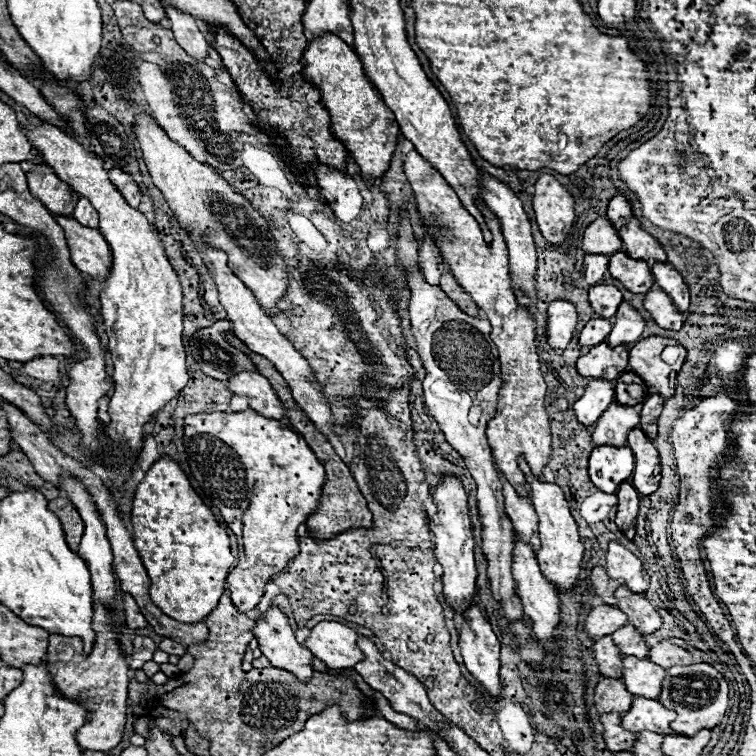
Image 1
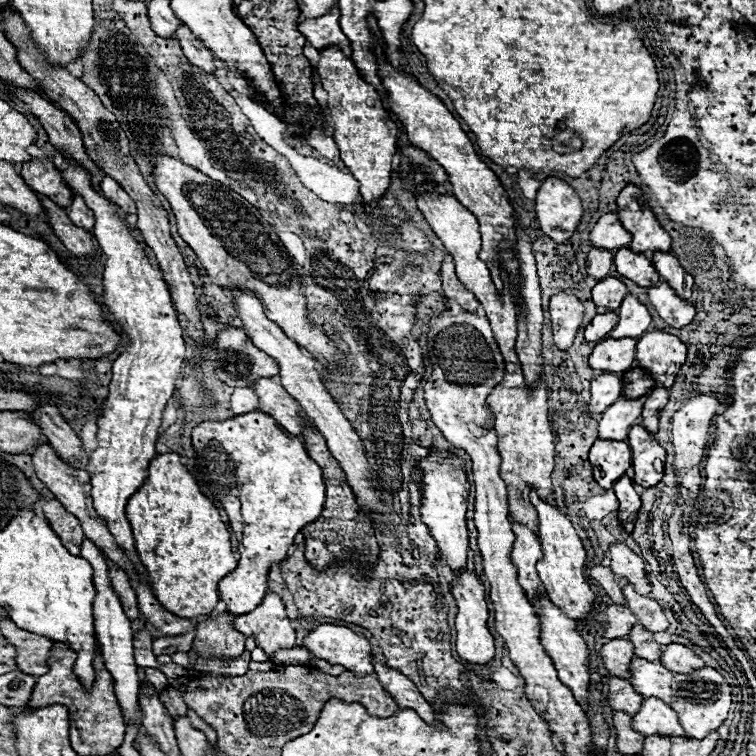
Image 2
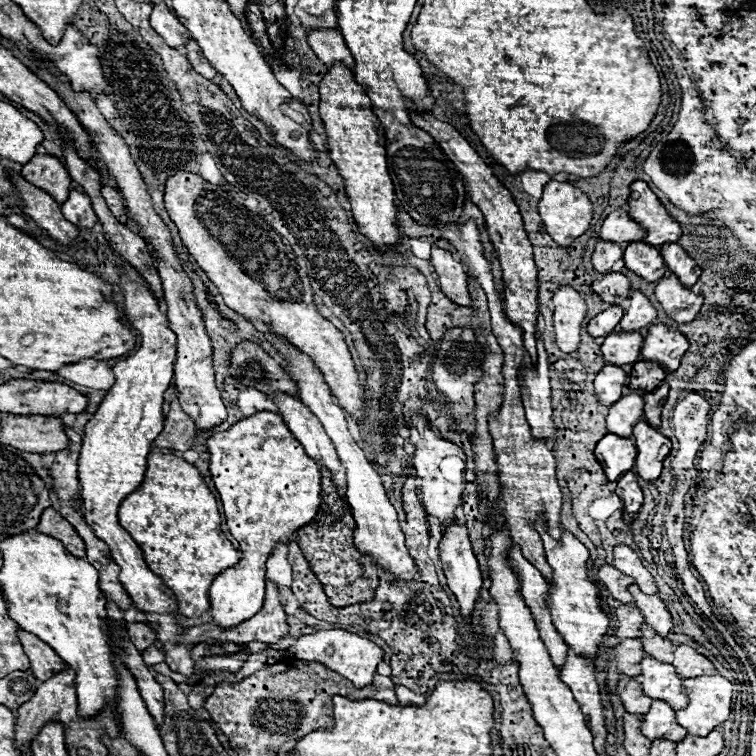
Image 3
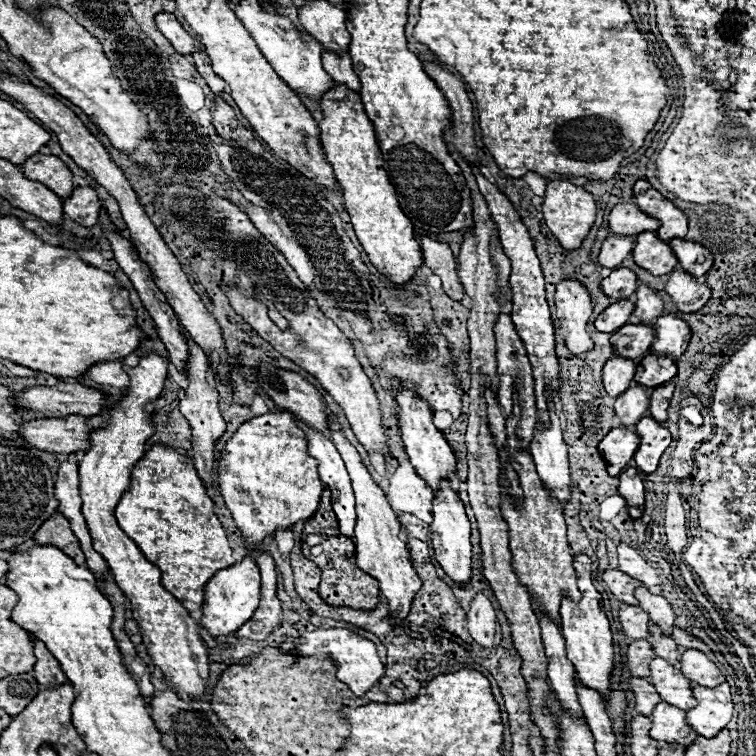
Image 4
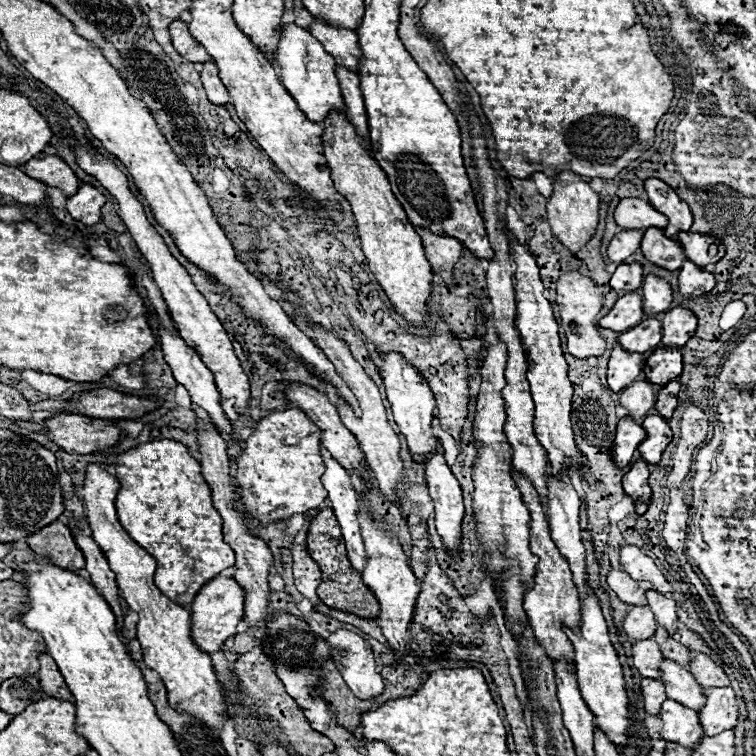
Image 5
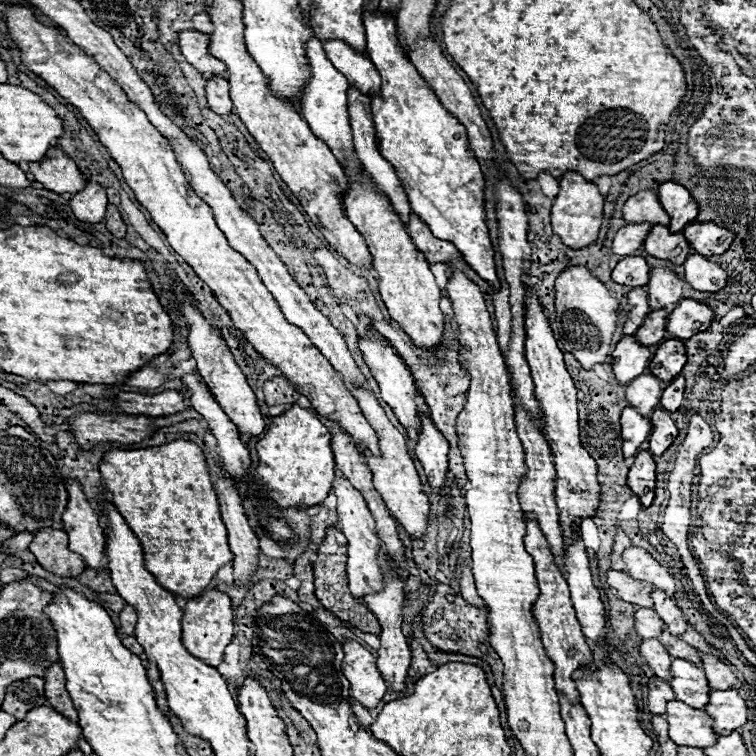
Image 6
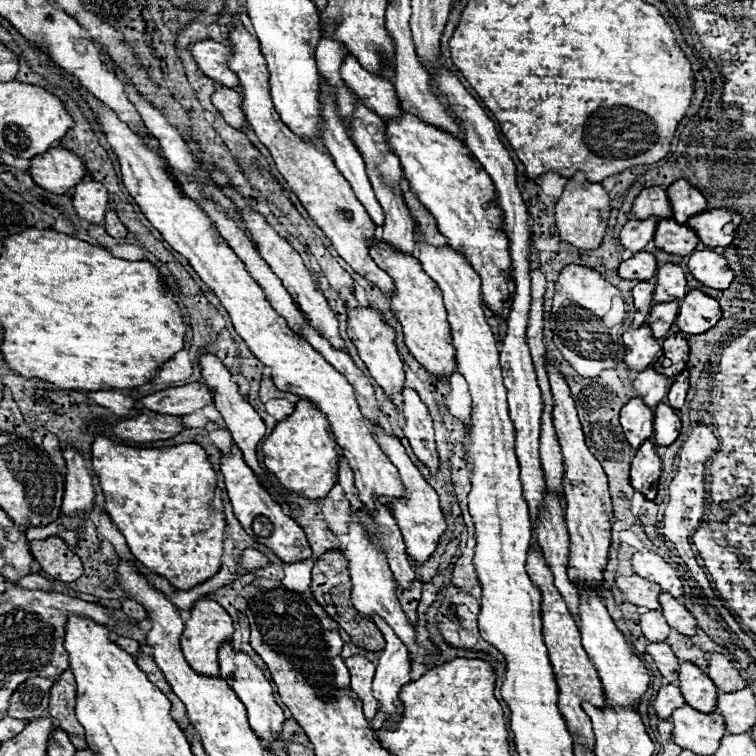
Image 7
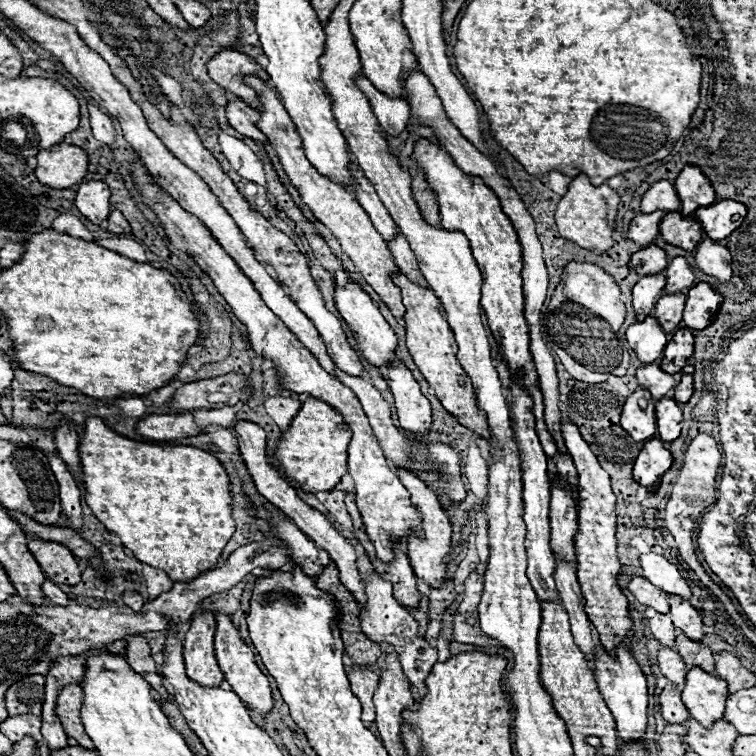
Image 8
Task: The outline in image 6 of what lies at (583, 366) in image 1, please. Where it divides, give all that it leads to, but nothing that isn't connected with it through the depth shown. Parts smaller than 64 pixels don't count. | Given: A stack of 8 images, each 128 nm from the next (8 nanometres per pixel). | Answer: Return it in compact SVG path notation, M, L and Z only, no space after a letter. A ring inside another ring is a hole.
M654 310L646 316L644 324L636 330L636 338L644 344L644 346L654 346L660 344L664 340L666 334L666 320L668 320L668 310Z

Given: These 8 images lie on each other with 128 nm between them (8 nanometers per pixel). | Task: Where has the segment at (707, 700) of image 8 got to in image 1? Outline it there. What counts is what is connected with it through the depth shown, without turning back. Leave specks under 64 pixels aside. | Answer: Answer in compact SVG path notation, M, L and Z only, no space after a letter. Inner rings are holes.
M634 656L624 658L624 684L630 694L644 698L658 698L662 690L662 682L666 678L666 670L656 666L650 660L640 660Z

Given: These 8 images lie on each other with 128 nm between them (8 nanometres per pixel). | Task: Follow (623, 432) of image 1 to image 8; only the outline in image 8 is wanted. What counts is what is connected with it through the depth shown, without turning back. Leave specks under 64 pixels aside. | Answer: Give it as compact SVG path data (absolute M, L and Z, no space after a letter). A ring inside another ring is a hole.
M648 364L648 366L638 368L636 378L638 378L640 386L652 394L654 400L660 400L676 386L676 376L664 372L658 364Z

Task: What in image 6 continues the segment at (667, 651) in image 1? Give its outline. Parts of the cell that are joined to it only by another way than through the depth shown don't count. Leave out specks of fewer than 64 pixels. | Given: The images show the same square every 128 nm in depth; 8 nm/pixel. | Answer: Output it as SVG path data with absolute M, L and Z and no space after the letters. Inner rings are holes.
M702 654L702 668L708 676L712 690L730 690L730 688L738 688L738 684L742 686L742 682L734 676L728 664L716 658L714 654Z

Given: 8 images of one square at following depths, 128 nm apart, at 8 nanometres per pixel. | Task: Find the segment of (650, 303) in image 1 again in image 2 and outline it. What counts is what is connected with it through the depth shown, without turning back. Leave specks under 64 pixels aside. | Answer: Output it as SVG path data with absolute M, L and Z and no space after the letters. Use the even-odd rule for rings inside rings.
M666 282L652 286L648 290L648 296L650 296L650 302L654 304L654 308L658 310L658 314L672 328L682 328L682 326L690 324L696 314L696 306L690 304L688 300L678 298L676 292Z

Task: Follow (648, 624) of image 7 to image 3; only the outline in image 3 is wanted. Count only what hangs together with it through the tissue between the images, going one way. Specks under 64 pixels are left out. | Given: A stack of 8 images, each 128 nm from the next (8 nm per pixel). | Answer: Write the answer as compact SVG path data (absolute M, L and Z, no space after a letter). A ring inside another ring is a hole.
M624 604L624 606L620 606L616 610L616 618L618 618L616 636L620 640L624 640L624 638L640 638L640 626L644 624L644 616L640 614L638 608Z

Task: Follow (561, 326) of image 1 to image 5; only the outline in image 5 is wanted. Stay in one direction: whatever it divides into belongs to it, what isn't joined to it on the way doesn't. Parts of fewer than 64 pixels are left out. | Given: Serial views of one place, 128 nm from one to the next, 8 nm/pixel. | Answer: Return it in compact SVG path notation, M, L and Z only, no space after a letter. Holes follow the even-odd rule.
M566 272L556 282L556 304L560 312L560 326L568 340L568 352L582 360L590 356L602 356L606 350L606 340L598 332L598 314L604 306L604 294L600 286L580 272Z

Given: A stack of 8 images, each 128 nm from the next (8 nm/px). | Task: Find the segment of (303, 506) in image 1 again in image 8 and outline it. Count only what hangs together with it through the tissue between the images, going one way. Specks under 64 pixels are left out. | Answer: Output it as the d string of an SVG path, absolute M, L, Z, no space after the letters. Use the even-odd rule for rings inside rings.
M308 398L296 418L292 420L290 428L282 434L276 450L276 458L284 466L286 478L292 478L300 484L304 492L322 492L332 490L342 476L348 472L346 468L346 448L352 438L352 430L348 430L348 424L340 414L330 408L328 404ZM200 612L192 616L190 630L184 634L184 662L186 674L202 686L222 686L224 674L214 656L214 612Z

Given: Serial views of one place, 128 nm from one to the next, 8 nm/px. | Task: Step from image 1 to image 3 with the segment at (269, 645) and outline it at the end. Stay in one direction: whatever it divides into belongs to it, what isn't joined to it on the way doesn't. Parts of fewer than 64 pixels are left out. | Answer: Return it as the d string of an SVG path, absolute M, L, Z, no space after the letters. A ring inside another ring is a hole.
M266 580L264 606L256 616L252 616L250 620L230 630L224 630L216 624L188 628L186 634L182 636L182 642L198 644L208 638L214 638L220 642L234 642L234 644L248 644L248 642L276 644L286 634L288 634L288 624L286 624L286 614L282 610L282 604L278 600L278 588L276 584ZM150 646L148 650L142 652L142 658L144 658L144 662L146 662L148 666L154 666L154 664L158 664L158 662L164 660L164 652L162 652L158 646Z

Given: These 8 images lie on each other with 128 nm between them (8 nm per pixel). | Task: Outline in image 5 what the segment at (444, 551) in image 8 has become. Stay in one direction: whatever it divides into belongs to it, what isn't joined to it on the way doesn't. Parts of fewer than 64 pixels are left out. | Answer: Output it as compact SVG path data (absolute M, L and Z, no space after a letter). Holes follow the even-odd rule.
M312 324L312 330L314 330L314 342L318 348L322 348L322 352L330 358L330 362L336 366L336 372L340 376L344 376L344 382L348 384L348 388L356 394L358 402L360 402L360 408L362 408L362 418L356 418L352 408L348 404L344 404L340 398L338 398L338 412L340 412L340 418L344 422L344 426L358 438L360 446L362 446L362 452L366 456L366 462L370 466L370 470L374 472L376 480L378 480L378 488L380 492L390 500L390 502L398 502L398 494L396 494L396 488L398 488L398 482L404 482L404 462L400 458L400 438L398 434L392 430L392 426L388 424L388 418L386 418L386 408L380 400L380 392L376 388L376 384L364 374L362 366L352 358L348 346L344 344L344 340L336 338L336 334L332 330L326 330L324 326L320 324Z

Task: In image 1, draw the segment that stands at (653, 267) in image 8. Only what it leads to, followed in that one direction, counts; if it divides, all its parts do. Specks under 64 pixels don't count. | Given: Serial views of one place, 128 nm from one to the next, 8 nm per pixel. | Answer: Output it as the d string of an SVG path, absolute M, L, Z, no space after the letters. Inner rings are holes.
M596 284L596 286L590 286L588 298L598 316L612 318L622 302L622 292L618 286L612 286L612 284Z

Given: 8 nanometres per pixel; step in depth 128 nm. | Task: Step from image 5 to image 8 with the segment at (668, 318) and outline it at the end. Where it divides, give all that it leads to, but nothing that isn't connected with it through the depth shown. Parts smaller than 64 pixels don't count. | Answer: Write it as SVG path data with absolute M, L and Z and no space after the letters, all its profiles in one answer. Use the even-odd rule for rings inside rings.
M698 282L690 288L684 308L684 324L690 330L704 330L716 320L722 304L722 294L706 282Z

